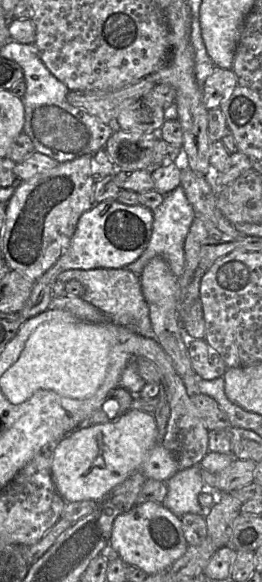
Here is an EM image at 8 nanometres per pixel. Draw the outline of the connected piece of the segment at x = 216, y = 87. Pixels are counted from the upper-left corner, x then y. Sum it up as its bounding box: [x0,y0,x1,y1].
[201,65,238,110]

